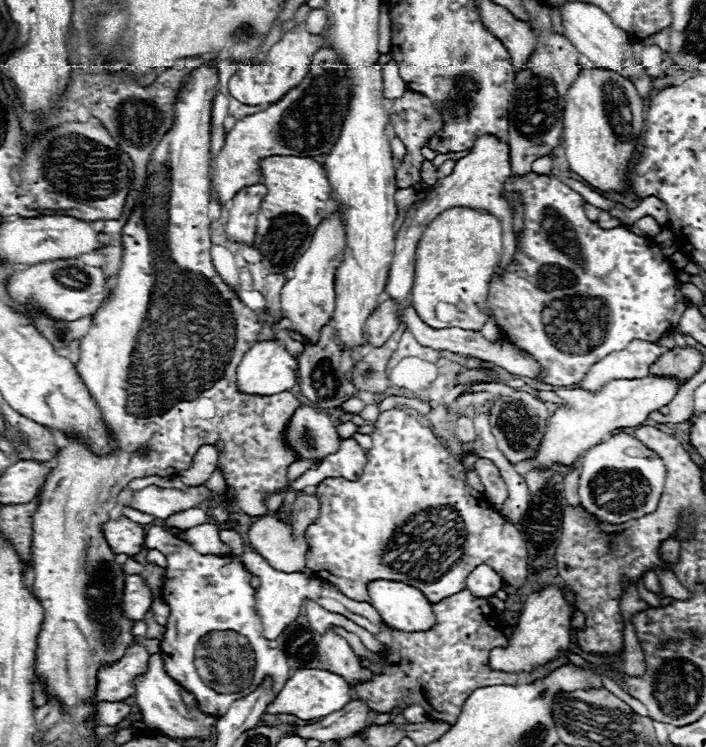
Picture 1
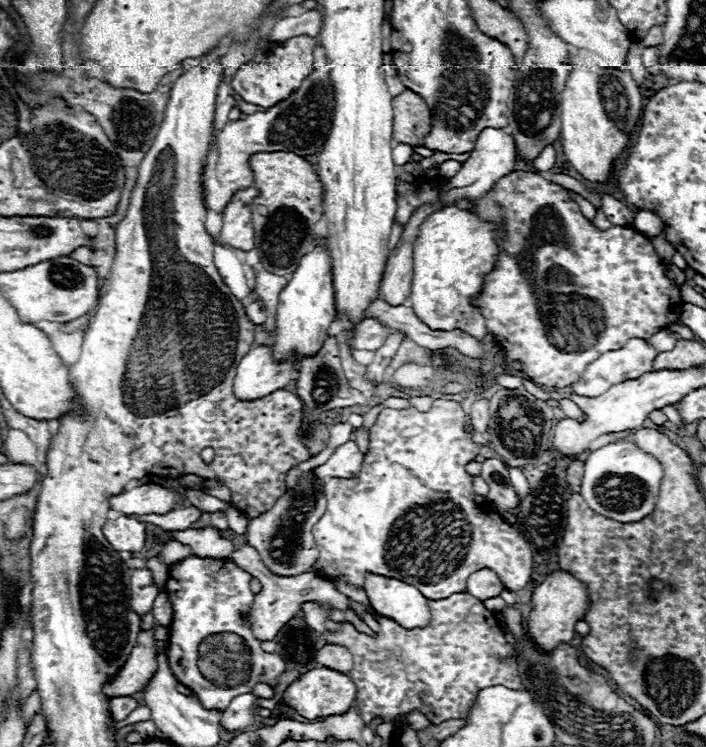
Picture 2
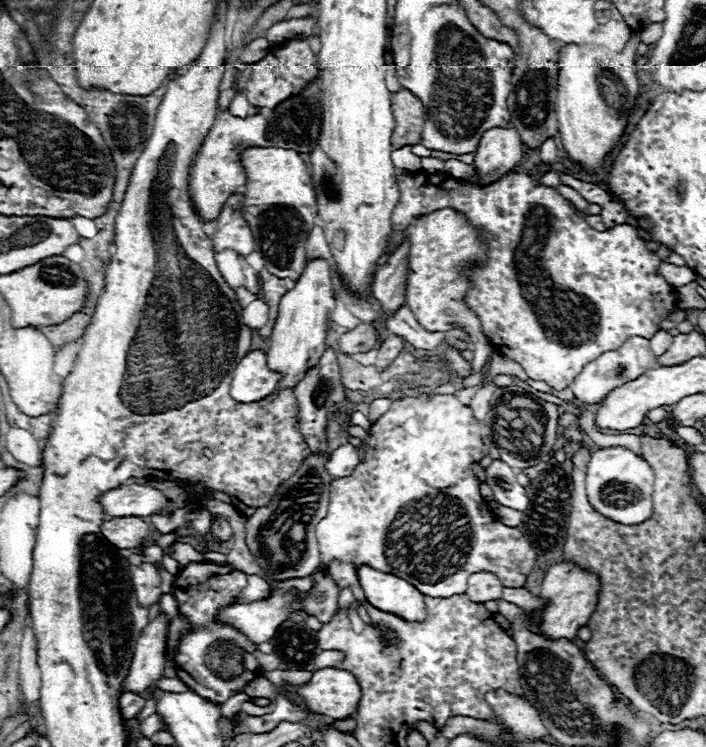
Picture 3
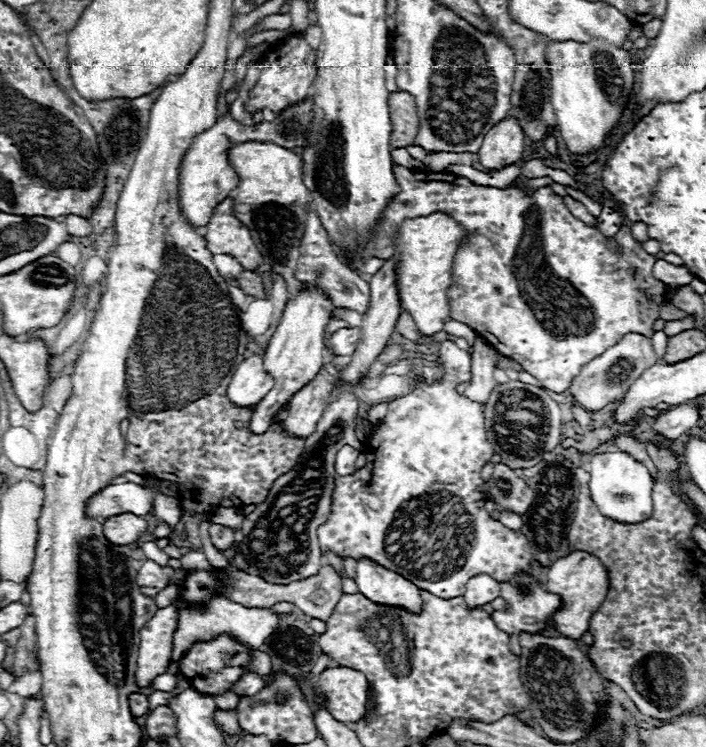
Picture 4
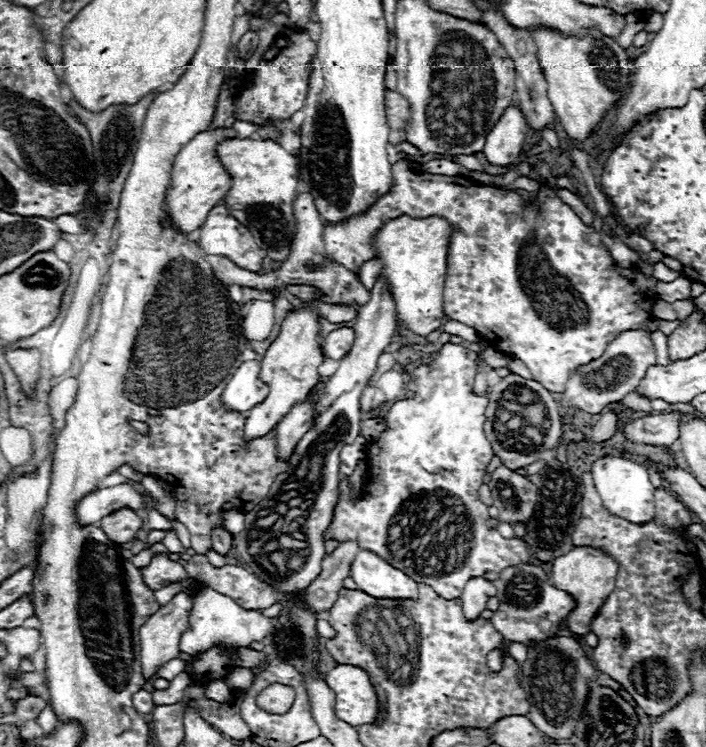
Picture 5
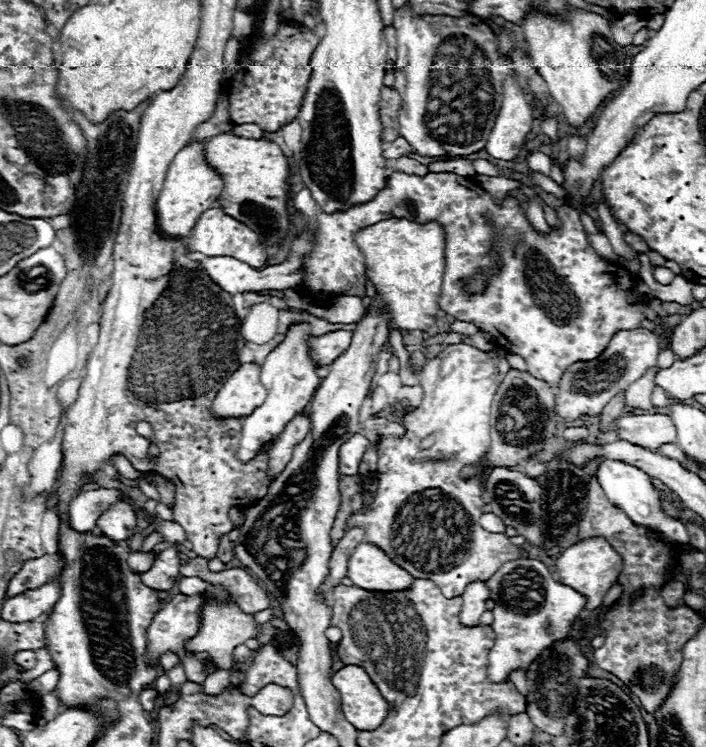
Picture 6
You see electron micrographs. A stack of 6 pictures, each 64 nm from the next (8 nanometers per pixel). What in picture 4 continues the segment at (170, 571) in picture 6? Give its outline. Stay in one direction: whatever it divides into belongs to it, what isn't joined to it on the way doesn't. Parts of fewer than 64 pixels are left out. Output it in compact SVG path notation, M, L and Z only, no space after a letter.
M146 560L138 570L138 586L146 596L156 596L170 580L176 584L182 584L186 576L186 570L174 570L168 564L160 566L154 560Z

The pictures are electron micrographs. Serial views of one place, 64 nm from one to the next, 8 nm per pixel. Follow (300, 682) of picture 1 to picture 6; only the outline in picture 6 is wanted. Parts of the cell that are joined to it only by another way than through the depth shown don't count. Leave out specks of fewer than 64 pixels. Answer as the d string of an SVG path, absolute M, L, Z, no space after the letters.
M344 666L332 676L332 684L342 696L342 712L358 730L376 730L388 716L390 704L360 666Z

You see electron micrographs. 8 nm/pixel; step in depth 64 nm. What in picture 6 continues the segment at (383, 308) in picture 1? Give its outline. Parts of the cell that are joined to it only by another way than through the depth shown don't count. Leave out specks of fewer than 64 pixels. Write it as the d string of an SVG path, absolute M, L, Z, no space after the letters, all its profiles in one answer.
M336 330L324 336L314 336L308 340L310 356L318 366L330 364L350 346L350 340L352 340L352 332L346 332L346 330Z

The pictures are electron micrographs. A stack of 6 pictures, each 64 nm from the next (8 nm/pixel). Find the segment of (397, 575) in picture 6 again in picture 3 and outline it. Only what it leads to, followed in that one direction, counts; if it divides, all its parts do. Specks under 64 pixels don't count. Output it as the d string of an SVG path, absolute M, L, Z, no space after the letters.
M366 564L358 568L358 582L364 590L366 600L376 608L382 608L384 612L394 612L404 620L426 618L424 594L410 582L394 574L370 568Z

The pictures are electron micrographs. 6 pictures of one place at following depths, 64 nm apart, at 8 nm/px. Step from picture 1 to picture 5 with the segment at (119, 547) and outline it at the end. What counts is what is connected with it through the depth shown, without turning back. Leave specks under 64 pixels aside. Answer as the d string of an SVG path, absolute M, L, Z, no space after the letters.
M120 508L120 510L104 516L100 520L100 528L106 532L106 536L112 542L124 544L124 542L130 542L136 538L138 530L142 528L142 520L134 510Z

